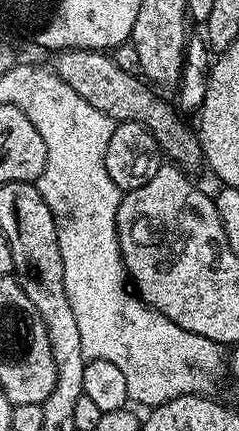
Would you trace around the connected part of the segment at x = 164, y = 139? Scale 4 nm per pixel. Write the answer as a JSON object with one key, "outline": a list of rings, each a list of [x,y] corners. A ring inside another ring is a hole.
{"outline":[[[67,48],[52,57],[52,71],[57,73],[83,102],[91,102],[95,110],[103,110],[114,122],[130,120],[136,124],[142,124],[149,129],[155,142],[160,146],[162,153],[172,163],[182,170],[202,167],[201,141],[198,133],[193,132],[181,121],[181,116],[161,96],[152,92],[154,89],[147,86],[146,81],[140,75],[127,73],[121,70],[112,55],[92,48]]]}

